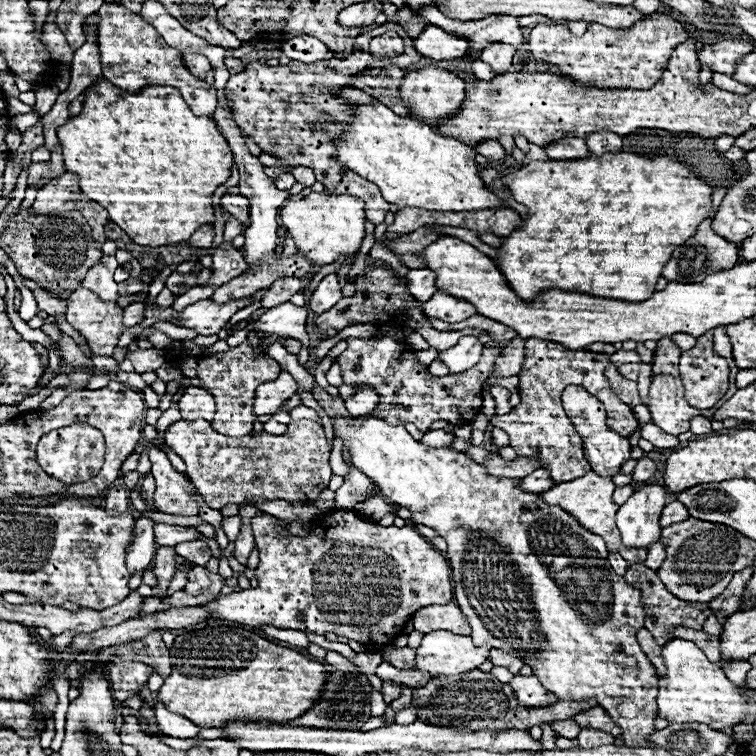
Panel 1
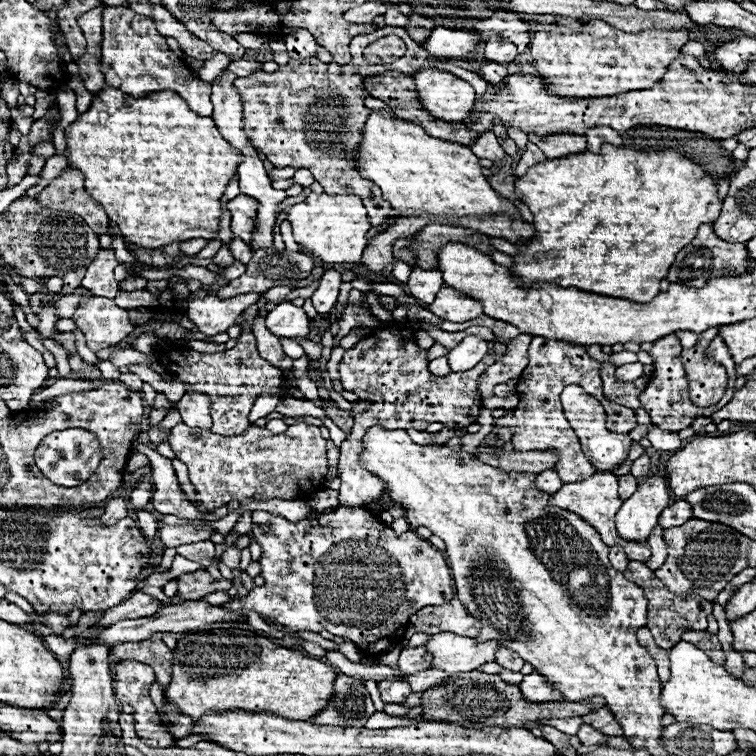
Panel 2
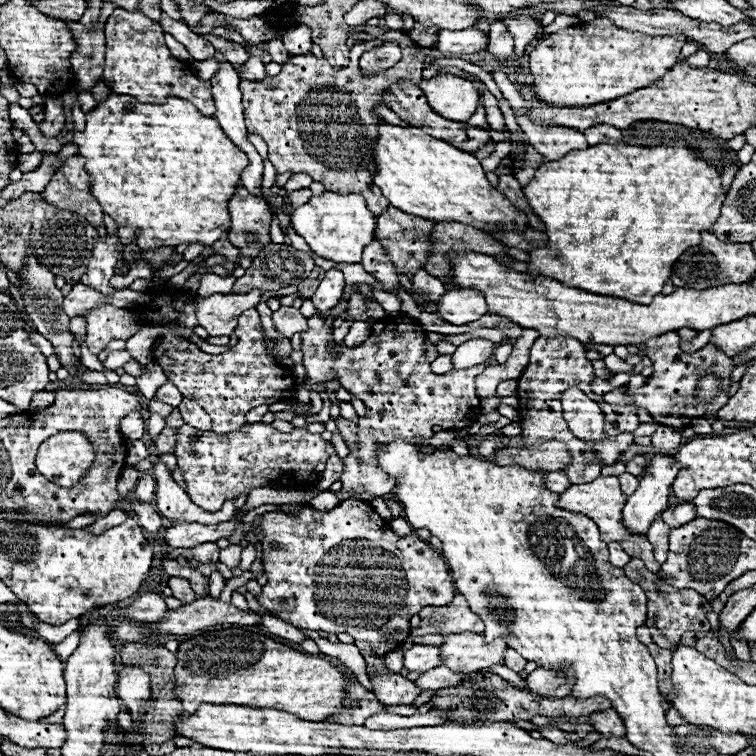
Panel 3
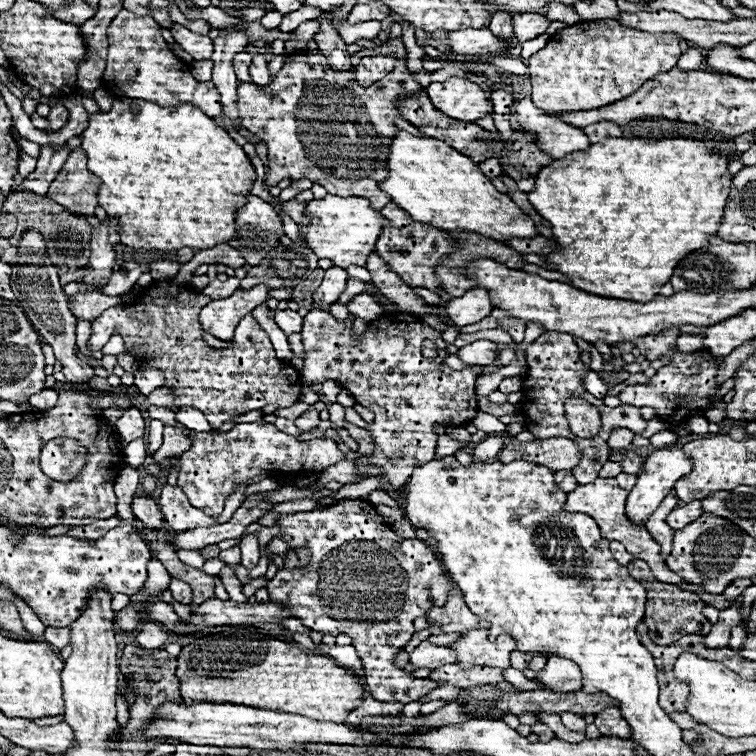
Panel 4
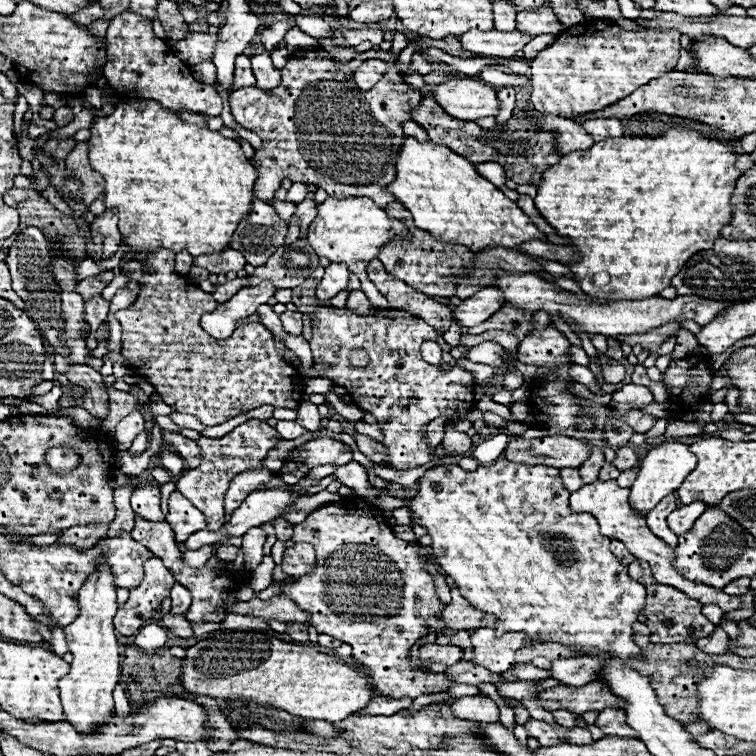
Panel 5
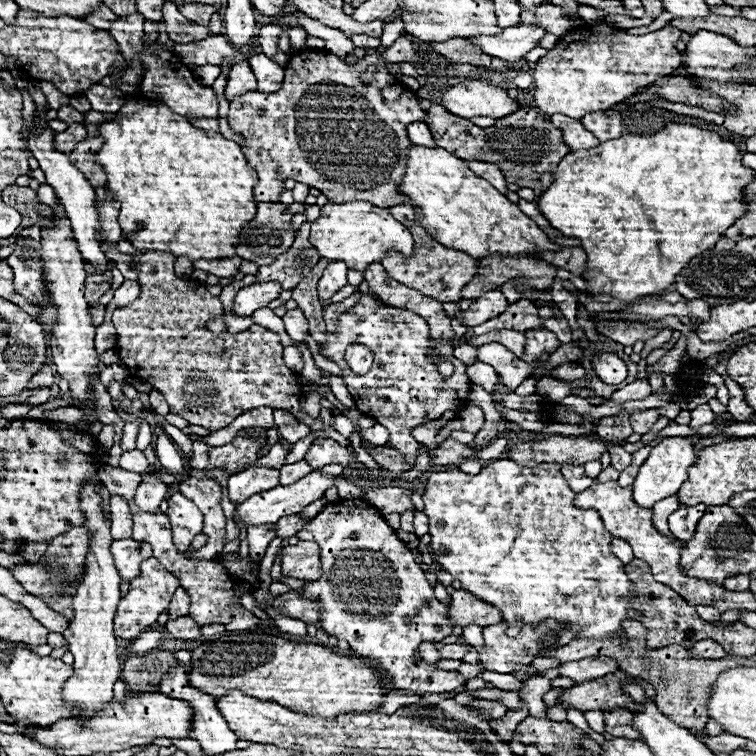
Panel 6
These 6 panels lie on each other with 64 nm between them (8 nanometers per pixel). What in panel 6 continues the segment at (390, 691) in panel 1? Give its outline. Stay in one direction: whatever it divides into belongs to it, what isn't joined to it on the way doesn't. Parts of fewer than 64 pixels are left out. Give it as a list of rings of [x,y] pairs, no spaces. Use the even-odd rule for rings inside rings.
[[[340,500],[340,502],[332,502],[332,504],[328,504],[318,516],[314,516],[298,534],[296,534],[300,540],[312,540],[312,542],[318,542],[320,544],[320,562],[322,562],[322,578],[320,580],[314,580],[314,582],[306,582],[304,586],[302,586],[302,590],[304,590],[304,598],[308,598],[308,596],[316,596],[318,600],[320,600],[320,604],[324,604],[324,620],[320,620],[320,624],[322,624],[322,628],[328,632],[328,634],[332,634],[332,636],[336,636],[338,640],[348,640],[348,644],[350,644],[350,648],[360,656],[360,658],[364,658],[366,662],[372,662],[372,664],[376,664],[378,668],[380,668],[380,674],[382,676],[388,676],[386,680],[388,680],[388,686],[392,686],[392,690],[408,690],[408,692],[452,692],[452,690],[456,690],[458,686],[464,686],[466,684],[466,679],[456,670],[446,671],[438,668],[435,664],[426,664],[426,662],[418,662],[418,660],[414,660],[414,650],[418,650],[418,646],[422,644],[422,642],[442,642],[446,636],[450,636],[452,634],[452,624],[450,624],[450,618],[448,618],[448,606],[446,604],[442,604],[442,602],[438,602],[436,598],[434,598],[434,590],[432,590],[432,586],[428,584],[428,580],[426,580],[426,574],[420,570],[420,564],[416,564],[416,560],[414,560],[414,554],[404,546],[404,542],[402,540],[398,540],[398,536],[396,536],[396,530],[392,530],[386,522],[384,522],[384,516],[370,504],[370,502],[366,502],[366,500]]]

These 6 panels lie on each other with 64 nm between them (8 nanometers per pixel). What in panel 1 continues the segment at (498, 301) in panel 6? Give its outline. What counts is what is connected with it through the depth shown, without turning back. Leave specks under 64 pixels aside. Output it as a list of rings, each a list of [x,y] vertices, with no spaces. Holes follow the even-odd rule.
[[[436,292],[428,302],[422,304],[422,310],[426,316],[444,320],[444,322],[462,322],[470,316],[476,316],[476,308],[472,304],[468,304],[466,300],[460,300],[448,292]]]

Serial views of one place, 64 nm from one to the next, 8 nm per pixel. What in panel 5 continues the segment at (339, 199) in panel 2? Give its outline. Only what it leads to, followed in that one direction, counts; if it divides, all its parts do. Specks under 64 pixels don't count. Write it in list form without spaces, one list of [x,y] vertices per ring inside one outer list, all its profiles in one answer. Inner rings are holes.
[[[326,198],[326,202],[318,204],[318,216],[308,228],[308,242],[316,250],[316,254],[328,258],[330,262],[346,262],[350,272],[356,272],[361,282],[361,291],[365,293],[375,308],[390,307],[386,298],[368,279],[366,269],[368,262],[378,258],[382,246],[388,244],[392,238],[410,240],[412,234],[400,220],[388,216],[382,208],[378,208],[368,198],[348,198],[348,200]]]

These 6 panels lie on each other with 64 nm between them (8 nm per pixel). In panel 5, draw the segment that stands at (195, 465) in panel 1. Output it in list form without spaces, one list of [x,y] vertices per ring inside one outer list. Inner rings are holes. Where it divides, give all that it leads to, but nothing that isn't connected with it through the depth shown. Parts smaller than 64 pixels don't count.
[[[250,420],[240,426],[236,426],[230,434],[224,438],[200,438],[200,450],[202,450],[202,464],[198,468],[188,468],[182,472],[180,480],[176,482],[176,488],[198,508],[206,514],[208,530],[220,530],[224,526],[224,496],[228,490],[228,482],[250,468],[260,468],[262,460],[266,458],[268,450],[274,448],[274,444],[280,440],[280,434],[260,420]],[[316,438],[308,442],[302,450],[300,456],[294,462],[304,462],[310,468],[324,466],[324,464],[334,464],[334,466],[344,466],[352,462],[352,452],[338,440],[334,438]]]

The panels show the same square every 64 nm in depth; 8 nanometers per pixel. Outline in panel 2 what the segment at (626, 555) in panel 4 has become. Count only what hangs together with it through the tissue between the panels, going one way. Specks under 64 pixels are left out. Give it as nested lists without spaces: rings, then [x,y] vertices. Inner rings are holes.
[[[612,546],[610,548],[610,564],[616,568],[616,570],[624,570],[626,566],[628,566],[628,556],[626,556],[626,552],[620,548],[620,546]]]

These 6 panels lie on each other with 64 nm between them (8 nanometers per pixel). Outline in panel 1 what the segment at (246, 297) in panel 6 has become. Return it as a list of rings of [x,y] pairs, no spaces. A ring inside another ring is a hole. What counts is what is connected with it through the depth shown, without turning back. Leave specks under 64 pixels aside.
[[[250,296],[240,300],[230,300],[226,304],[216,304],[212,300],[198,300],[186,306],[184,312],[178,314],[178,318],[184,322],[184,328],[192,328],[202,336],[212,336],[218,334],[218,330],[226,328],[226,324],[238,310],[250,304],[252,304]]]

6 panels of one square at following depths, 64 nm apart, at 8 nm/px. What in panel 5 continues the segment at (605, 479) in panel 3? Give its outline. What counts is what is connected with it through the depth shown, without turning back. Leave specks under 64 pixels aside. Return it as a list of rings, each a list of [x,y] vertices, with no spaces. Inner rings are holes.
[[[596,480],[592,484],[586,484],[584,488],[576,490],[570,494],[570,508],[574,512],[592,512],[600,524],[600,532],[604,532],[604,536],[608,538],[614,538],[614,540],[622,540],[626,544],[626,548],[638,558],[638,560],[646,560],[650,566],[652,566],[652,572],[654,572],[654,578],[656,582],[660,584],[668,584],[680,592],[684,592],[688,598],[692,600],[698,600],[700,604],[716,604],[720,606],[724,612],[730,612],[730,610],[738,610],[742,608],[742,598],[740,596],[730,596],[726,594],[724,590],[716,590],[716,588],[710,588],[708,584],[698,584],[698,582],[692,582],[692,580],[686,580],[684,576],[680,576],[674,568],[672,568],[672,560],[676,558],[676,550],[670,548],[668,544],[664,544],[664,540],[660,540],[646,524],[646,514],[640,514],[636,510],[630,508],[630,502],[628,502],[628,496],[630,496],[630,488],[620,488],[616,484],[616,480],[608,480],[608,482],[602,482],[602,480]]]

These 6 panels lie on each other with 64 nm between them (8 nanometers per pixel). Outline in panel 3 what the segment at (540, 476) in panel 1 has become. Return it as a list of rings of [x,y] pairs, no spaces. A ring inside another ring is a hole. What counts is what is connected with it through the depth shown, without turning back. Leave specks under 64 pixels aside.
[[[558,470],[558,472],[548,472],[548,476],[546,476],[546,486],[548,486],[550,490],[562,494],[562,492],[570,486],[570,480],[568,480],[568,476],[566,476],[562,470]]]

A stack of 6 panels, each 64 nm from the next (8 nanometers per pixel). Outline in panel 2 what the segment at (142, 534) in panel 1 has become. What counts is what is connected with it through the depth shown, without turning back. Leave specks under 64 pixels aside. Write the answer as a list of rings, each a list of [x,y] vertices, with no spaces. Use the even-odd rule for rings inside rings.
[[[138,510],[138,526],[144,532],[146,540],[152,542],[156,532],[158,532],[158,528],[160,528],[160,522],[158,522],[158,518],[150,510]]]

